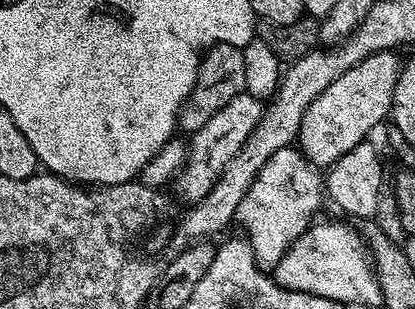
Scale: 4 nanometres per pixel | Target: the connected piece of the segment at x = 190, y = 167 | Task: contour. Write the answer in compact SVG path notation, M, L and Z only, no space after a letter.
M246 92L239 94L234 96L234 100L230 100L230 104L226 104L226 108L214 112L214 116L210 116L210 120L202 124L202 128L190 135L188 159L174 179L174 187L185 198L185 203L200 202L208 195L210 188L220 179L220 173L224 171L226 164L230 164L230 160L238 156L242 144L246 144L250 132L254 132L265 109L265 103L261 99Z

